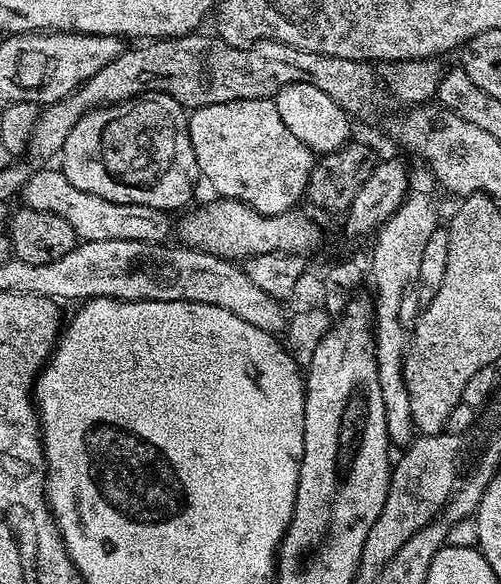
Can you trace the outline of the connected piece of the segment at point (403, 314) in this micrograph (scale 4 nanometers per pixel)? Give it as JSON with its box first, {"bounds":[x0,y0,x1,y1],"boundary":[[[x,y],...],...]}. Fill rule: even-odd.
{"bounds":[367,168,439,448],"boundary":[[[422,168],[422,170],[414,169],[409,176],[409,193],[405,196],[405,201],[401,203],[401,206],[396,210],[385,223],[379,227],[376,231],[373,242],[373,259],[367,262],[368,269],[373,269],[373,290],[377,293],[377,298],[372,299],[373,304],[373,317],[375,319],[375,341],[377,343],[377,371],[379,372],[379,392],[383,392],[383,408],[385,409],[385,415],[387,416],[387,432],[389,433],[389,441],[394,447],[404,448],[413,441],[415,437],[415,427],[413,424],[413,416],[411,414],[411,396],[407,392],[407,384],[405,383],[405,353],[409,350],[409,341],[413,335],[413,329],[417,323],[417,315],[421,313],[423,304],[419,300],[419,292],[417,291],[417,285],[419,284],[419,263],[423,261],[423,248],[427,244],[427,240],[431,240],[431,232],[435,232],[439,228],[439,222],[437,222],[437,206],[433,203],[433,186],[435,190],[435,179],[433,177],[432,170],[428,168]]]}

